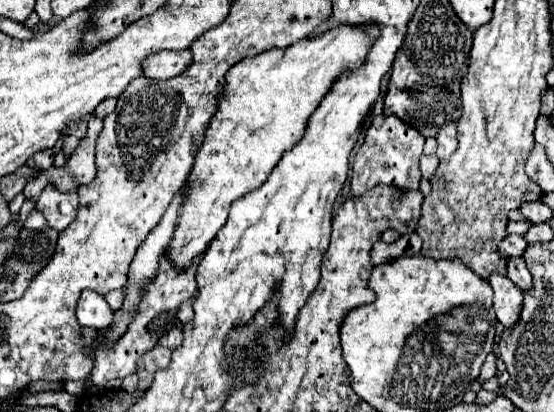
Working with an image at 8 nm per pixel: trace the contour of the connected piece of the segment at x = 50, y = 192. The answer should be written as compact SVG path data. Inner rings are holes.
M47 185L41 193L41 197L37 199L35 207L43 213L43 217L47 219L47 225L53 227L55 231L63 231L77 215L77 193L73 195L65 195L61 191L57 191L53 185ZM71 203L71 205L67 205ZM65 205L69 207L65 211Z

